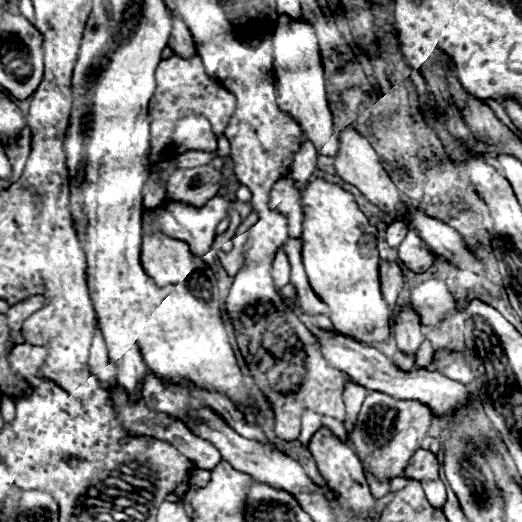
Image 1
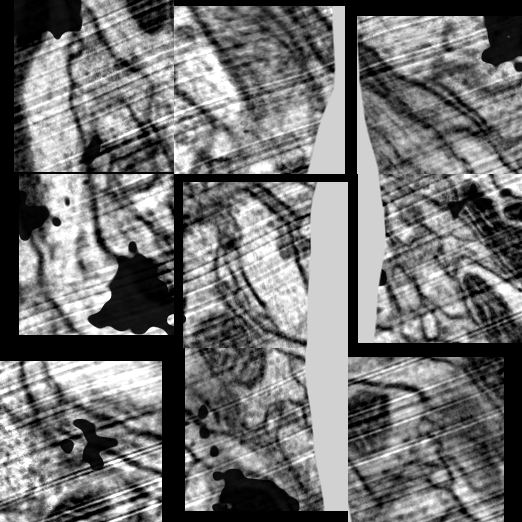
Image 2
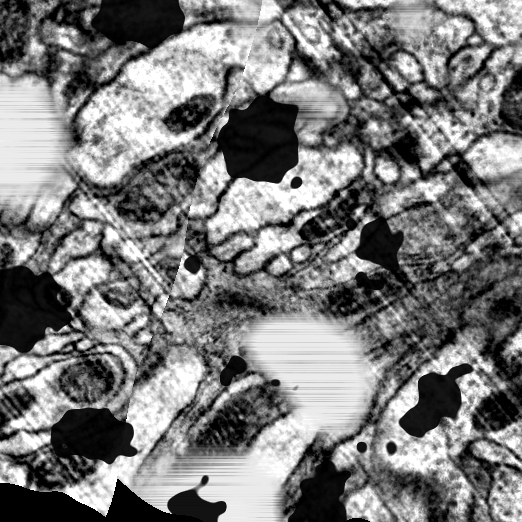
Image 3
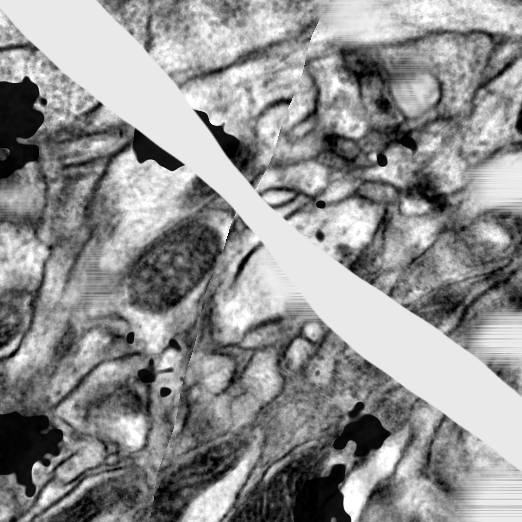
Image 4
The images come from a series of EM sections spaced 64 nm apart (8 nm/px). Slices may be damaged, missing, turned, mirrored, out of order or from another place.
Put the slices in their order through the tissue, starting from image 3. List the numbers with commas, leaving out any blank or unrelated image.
3, 4, 1, 2

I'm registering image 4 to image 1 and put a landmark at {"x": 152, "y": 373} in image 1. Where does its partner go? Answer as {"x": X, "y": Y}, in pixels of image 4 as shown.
{"x": 112, "y": 162}

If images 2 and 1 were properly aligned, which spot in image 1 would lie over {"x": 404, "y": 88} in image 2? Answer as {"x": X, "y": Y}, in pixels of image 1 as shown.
{"x": 467, "y": 99}

